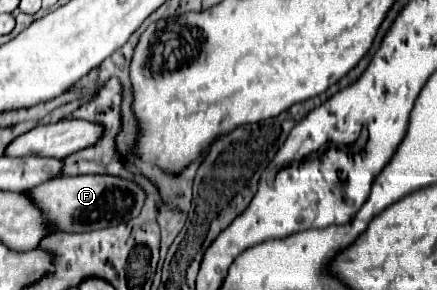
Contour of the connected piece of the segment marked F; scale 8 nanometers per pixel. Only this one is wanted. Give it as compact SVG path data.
M74 176L74 178L52 178L46 184L26 190L32 204L40 210L44 224L54 232L90 232L108 228L136 218L144 204L144 192L138 184L114 176Z

